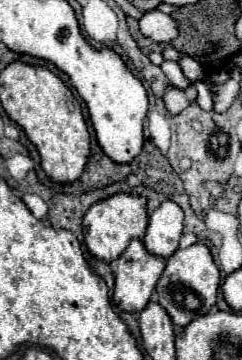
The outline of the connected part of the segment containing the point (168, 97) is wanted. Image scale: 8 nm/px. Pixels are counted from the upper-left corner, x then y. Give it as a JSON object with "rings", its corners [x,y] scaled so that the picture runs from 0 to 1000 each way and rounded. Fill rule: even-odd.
{"rings":[[[694,236],[694,242],[686,242],[678,292],[686,292],[686,303],[694,303],[702,319],[736,319],[736,314],[760,308],[785,286],[793,286],[793,275],[769,269],[769,247],[736,247],[736,242],[719,242],[719,236]]]}

